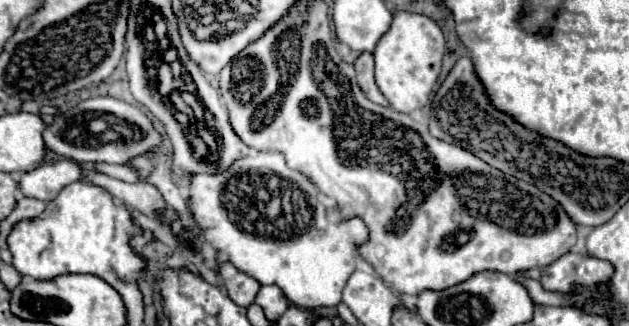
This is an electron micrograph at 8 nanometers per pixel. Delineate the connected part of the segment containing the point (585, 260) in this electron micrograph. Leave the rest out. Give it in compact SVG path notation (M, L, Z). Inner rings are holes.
M568 252L542 270L540 284L542 288L546 288L546 292L566 292L572 284L592 288L608 280L610 276L612 266L608 262Z

